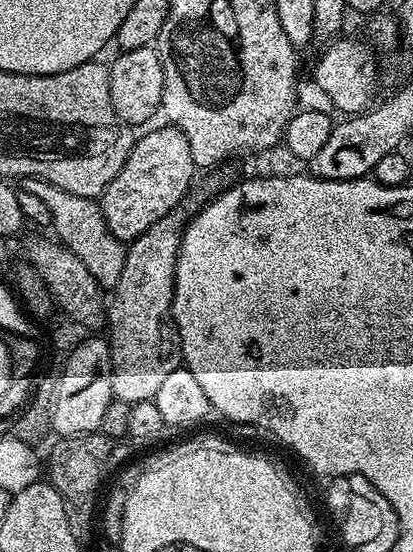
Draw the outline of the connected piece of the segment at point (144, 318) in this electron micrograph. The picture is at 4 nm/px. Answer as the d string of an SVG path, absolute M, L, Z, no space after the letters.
M214 169L202 184L199 182L182 200L181 209L168 212L152 229L140 233L126 248L124 270L120 281L112 289L108 299L108 342L112 357L112 393L115 399L128 404L153 399L156 389L164 382L172 369L183 366L182 338L174 324L174 278L176 261L182 244L182 232L188 222L188 215L182 210L194 213L200 205L214 198L219 191L231 186L232 179Z

